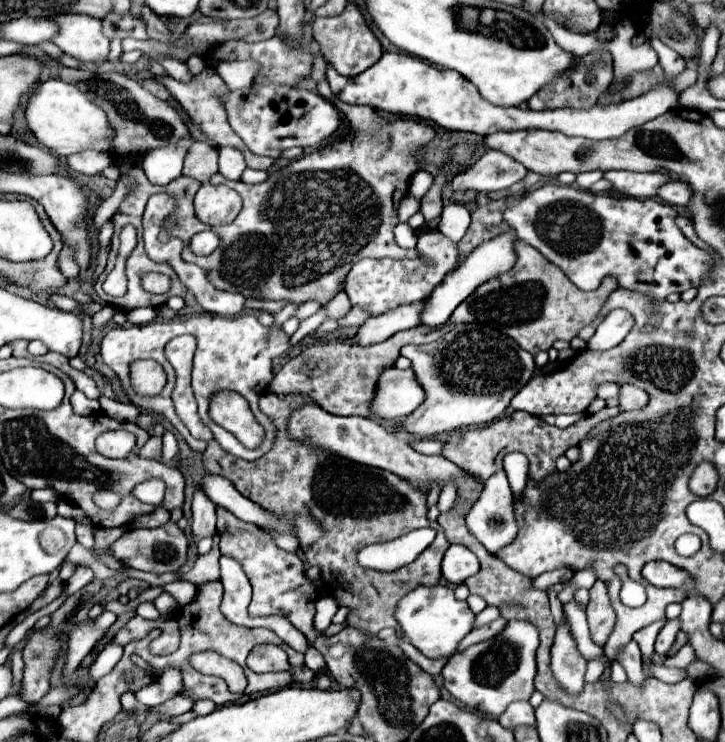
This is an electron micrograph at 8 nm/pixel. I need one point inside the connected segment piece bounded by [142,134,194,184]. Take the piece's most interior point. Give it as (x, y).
(161, 166)

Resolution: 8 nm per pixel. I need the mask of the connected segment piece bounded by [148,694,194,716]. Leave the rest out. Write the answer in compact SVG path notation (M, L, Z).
M178 694L178 696L174 696L172 700L164 702L162 706L156 706L156 708L148 708L148 713L168 714L168 716L180 716L180 714L188 712L188 710L190 710L192 706L194 706L194 700L192 700L190 696L186 696L186 694Z

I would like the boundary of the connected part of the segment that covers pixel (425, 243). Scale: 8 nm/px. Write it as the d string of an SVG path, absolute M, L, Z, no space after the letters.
M438 230L420 232L416 248L418 248L420 256L414 260L364 258L358 264L354 264L350 274L346 276L346 284L344 284L344 290L350 298L350 302L360 306L362 310L370 312L372 316L378 316L396 306L428 298L432 294L432 290L444 280L444 276L458 266L458 248L452 240L448 240Z

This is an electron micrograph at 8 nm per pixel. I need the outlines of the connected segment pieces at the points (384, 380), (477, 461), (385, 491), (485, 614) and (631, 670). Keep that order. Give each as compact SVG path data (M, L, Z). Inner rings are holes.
M386 368L378 380L372 412L380 420L404 418L412 414L412 410L416 410L424 402L424 398L424 388L420 386L420 382L416 382L412 368Z
M604 406L600 412L596 414L588 414L582 420L578 420L576 424L560 430L556 426L546 424L544 420L540 420L538 416L532 416L528 412L512 412L510 416L498 418L492 424L484 426L484 428L462 428L460 432L450 432L444 438L444 446L442 446L442 456L452 460L454 464L458 464L460 468L468 470L470 474L474 474L478 480L488 480L494 472L502 470L502 458L508 452L522 452L528 456L530 460L530 476L536 480L542 480L544 476L552 474L556 470L556 458L562 456L570 446L578 446L580 440L586 438L586 434L602 420L616 416L620 412L618 406L610 408Z
M272 392L260 396L260 408L266 412L276 428L278 440L274 448L264 454L256 462L248 462L236 456L230 456L220 448L216 440L208 442L208 448L202 454L204 470L208 474L218 474L228 478L236 490L260 504L264 510L272 514L308 514L316 518L322 526L322 538L304 550L304 556L310 566L318 566L322 572L322 582L328 592L336 598L338 606L348 608L346 624L362 630L368 636L376 636L380 628L392 626L400 636L400 626L394 620L394 608L402 596L406 596L416 586L434 586L440 580L440 562L444 552L448 550L448 540L436 522L426 518L426 494L408 486L400 476L376 470L370 466L360 466L352 460L338 458L336 454L328 454L316 450L308 440L294 440L288 434L288 418L294 410L304 404L312 404L314 400L306 394L288 394L278 398ZM416 528L438 528L434 542L420 554L412 564L394 570L392 576L388 572L362 568L356 560L360 548L368 544L380 544L404 536Z
M488 606L486 610L482 610L482 612L476 616L476 626L474 626L474 628L480 628L480 626L484 626L484 624L492 622L492 620L496 620L498 616L500 616L500 610L498 610L498 608Z
M630 640L626 646L622 646L616 660L626 668L628 680L632 680L638 686L642 686L646 682L648 676L642 670L642 654L640 654L640 648L638 648L638 644L634 640Z

